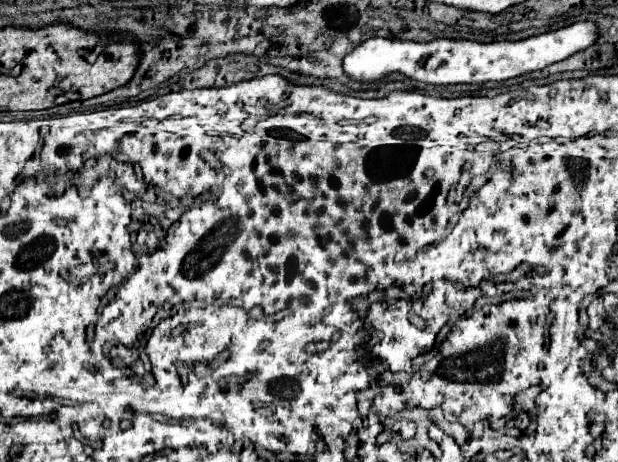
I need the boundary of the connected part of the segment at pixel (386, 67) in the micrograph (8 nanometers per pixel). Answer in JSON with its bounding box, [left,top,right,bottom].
[344,21,600,85]

